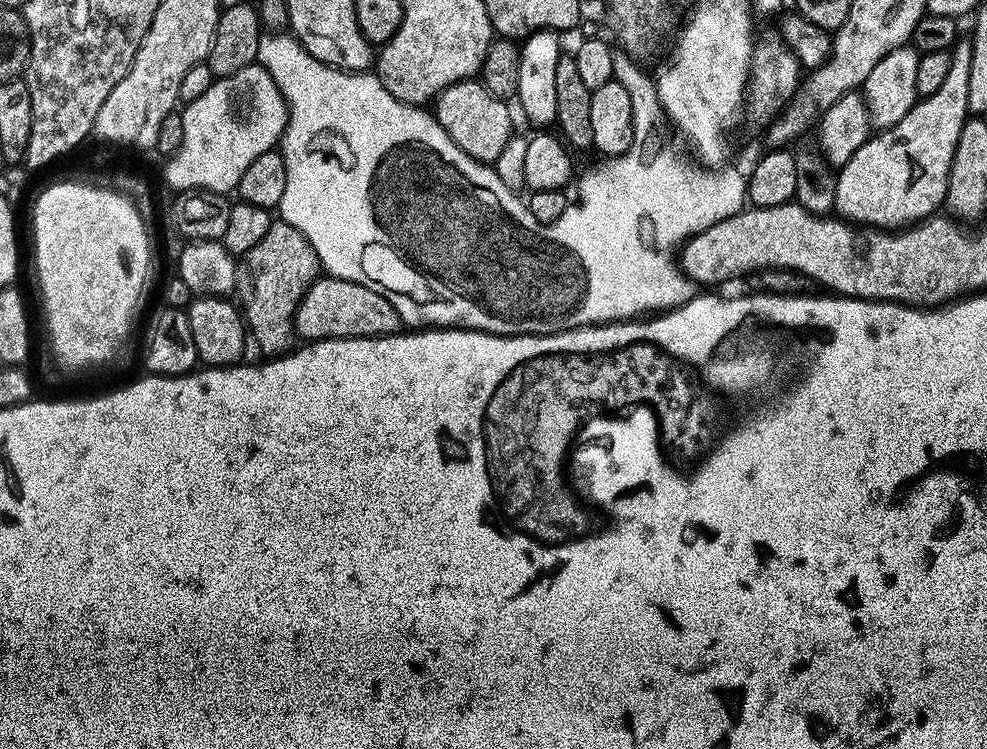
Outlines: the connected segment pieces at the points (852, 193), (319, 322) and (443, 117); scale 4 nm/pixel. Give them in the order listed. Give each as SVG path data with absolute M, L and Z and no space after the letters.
M957 43L951 54L950 74L946 74L946 82L938 91L917 99L906 118L894 126L869 135L868 141L839 169L835 211L843 219L857 226L899 230L941 211L948 199L954 150L964 121L970 116L971 43Z
M321 275L302 298L296 311L296 334L301 341L353 340L363 336L391 336L402 328L398 310L370 286L343 280L337 276Z
M473 78L446 86L446 90L439 92L434 101L434 115L442 130L450 134L450 138L464 153L492 166L514 136L512 112L508 107L505 101L490 94L479 79Z

